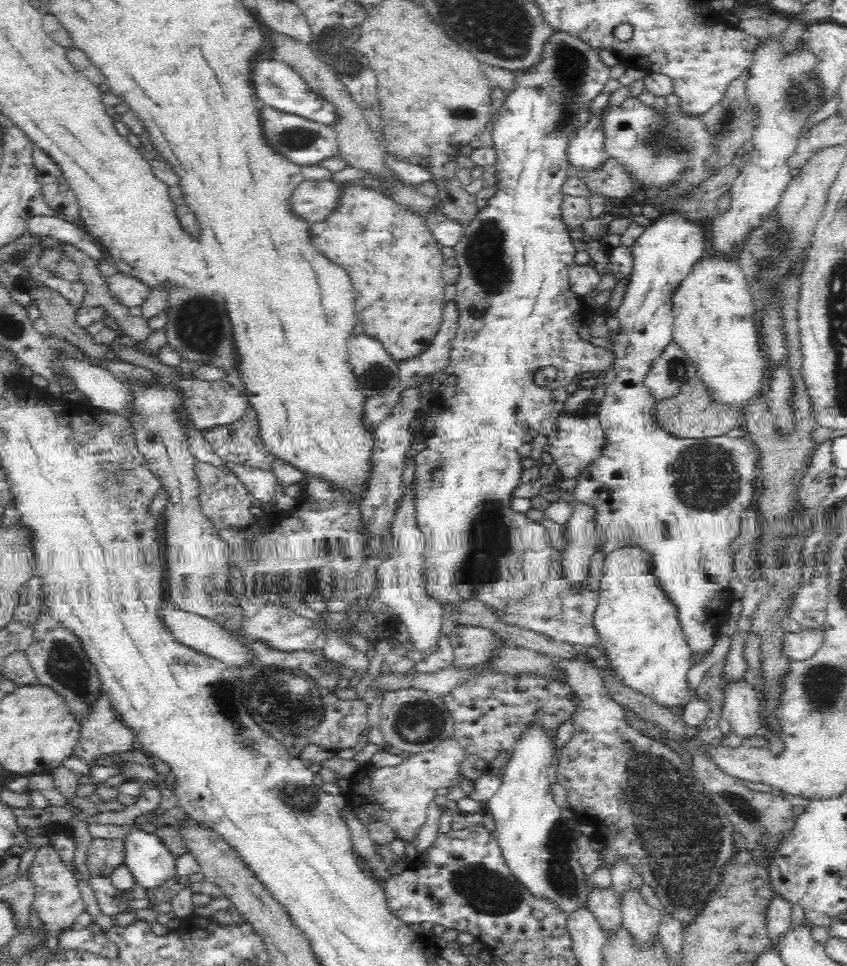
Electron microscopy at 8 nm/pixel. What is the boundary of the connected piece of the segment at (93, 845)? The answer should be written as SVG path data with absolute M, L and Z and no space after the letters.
M92 839L87 850L87 868L91 875L109 877L117 866L124 863L125 839Z

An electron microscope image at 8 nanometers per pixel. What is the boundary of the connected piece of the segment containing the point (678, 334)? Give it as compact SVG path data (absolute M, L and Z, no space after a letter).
M724 257L702 258L692 274L676 289L673 296L672 340L694 363L710 400L722 408L738 413L740 427L748 418L745 408L761 395L766 357L759 345L755 326L755 306L745 272L737 263Z

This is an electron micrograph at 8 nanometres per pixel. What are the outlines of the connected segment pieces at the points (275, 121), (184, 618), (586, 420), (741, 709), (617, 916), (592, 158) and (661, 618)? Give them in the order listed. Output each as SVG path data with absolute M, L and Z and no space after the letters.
M260 104L258 109L258 120L261 136L263 141L267 142L267 146L275 154L290 160L298 167L318 165L318 162L332 158L339 152L337 133L325 124L263 104Z
M166 599L165 605L162 606L162 619L166 622L166 628L178 642L218 661L223 662L227 667L242 666L246 660L251 658L247 650L244 650L238 642L223 630L220 626L216 626L214 622L199 616L198 614L184 612L176 609L173 604Z
M596 412L585 413L583 416L560 415L553 432L547 435L547 443L543 450L553 457L559 467L561 480L576 479L578 472L599 456L599 452L603 450L603 435L604 429L601 427Z
M736 682L726 690L721 714L741 739L754 736L762 726L760 701L756 694L747 682Z
M591 887L587 909L592 912L600 929L604 932L606 941L613 940L613 934L622 927L621 899L612 887Z
M603 109L600 113L591 113L590 118L586 120L584 125L581 125L581 128L576 131L576 135L571 139L567 147L567 158L573 170L597 170L599 165L602 165L607 158L605 152L606 130L604 129L603 120L601 120L602 116Z
M630 547L607 554L598 591L593 624L617 678L628 689L652 698L664 709L683 709L694 697L687 680L693 665L692 653L679 626L675 607L658 588L658 581L646 566L646 553Z

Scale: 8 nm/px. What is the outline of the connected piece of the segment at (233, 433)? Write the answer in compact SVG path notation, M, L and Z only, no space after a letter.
M246 409L244 417L238 422L234 422L230 426L206 429L202 435L223 461L241 464L242 466L257 466L262 470L271 470L270 464L272 464L275 456L271 454L259 435L258 414L254 409Z

